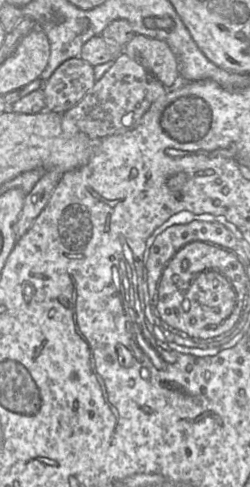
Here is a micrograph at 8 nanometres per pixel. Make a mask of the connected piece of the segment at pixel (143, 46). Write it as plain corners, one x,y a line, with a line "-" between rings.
136,34
124,46
124,52
145,67
167,89
180,83
178,60
165,41

